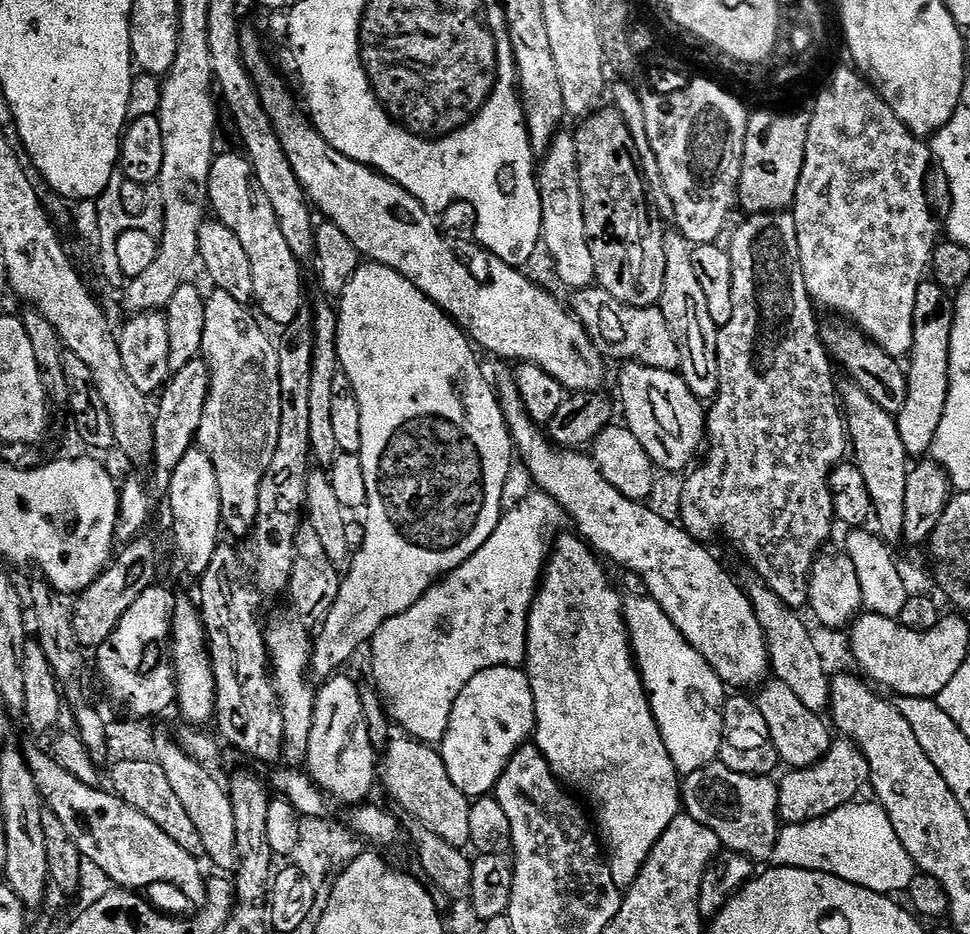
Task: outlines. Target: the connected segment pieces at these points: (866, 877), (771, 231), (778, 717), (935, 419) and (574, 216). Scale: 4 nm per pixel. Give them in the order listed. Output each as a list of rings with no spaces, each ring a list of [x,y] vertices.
[[[879,802],[860,803],[844,804],[838,810],[817,820],[806,821],[804,824],[784,824],[776,834],[776,845],[772,851],[771,863],[777,868],[801,868],[811,872],[825,872],[842,878],[854,886],[862,886],[871,892],[907,893],[911,880],[918,873],[916,863],[902,846],[884,807]]]
[[[788,210],[757,212],[747,218],[749,220],[744,220],[737,226],[736,233],[732,236],[732,245],[727,245],[726,248],[732,267],[734,314],[730,314],[730,322],[726,322],[726,326],[716,333],[716,365],[720,375],[720,385],[706,412],[706,452],[708,448],[708,457],[705,458],[701,468],[693,467],[687,473],[687,476],[689,475],[688,481],[685,482],[684,489],[680,492],[680,517],[678,520],[685,532],[701,542],[708,542],[708,539],[716,531],[720,531],[734,547],[748,552],[748,560],[752,563],[753,570],[760,575],[757,577],[787,608],[800,610],[808,602],[808,575],[812,573],[812,564],[827,545],[824,543],[827,542],[828,535],[832,532],[832,524],[834,525],[832,495],[828,490],[828,479],[833,468],[845,459],[846,425],[841,405],[838,403],[838,384],[837,381],[832,381],[834,364],[824,346],[824,341],[820,339],[820,324],[818,319],[816,320],[817,309],[806,290],[806,282],[798,254],[798,230],[792,213]]]
[[[769,679],[759,692],[760,697],[756,696],[754,701],[765,718],[779,759],[784,764],[788,763],[787,767],[792,770],[813,768],[830,750],[834,739],[833,729],[825,721],[824,725],[817,713],[806,710],[806,706],[802,706],[802,702],[798,702],[798,698],[791,692],[790,686],[786,686],[782,681]]]
[[[935,282],[920,283],[918,298],[914,298],[914,342],[906,360],[908,397],[906,406],[895,413],[902,446],[912,458],[924,458],[931,453],[938,422],[942,422],[946,410],[953,311],[953,301],[945,289]]]
[[[564,130],[554,134],[537,167],[537,188],[542,210],[542,248],[548,251],[556,276],[568,290],[587,288],[595,281],[595,270],[590,247],[587,245],[586,222],[583,218],[581,190],[577,176],[577,152],[575,137]]]

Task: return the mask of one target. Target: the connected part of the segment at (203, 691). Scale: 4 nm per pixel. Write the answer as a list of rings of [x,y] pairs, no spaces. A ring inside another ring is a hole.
[[[177,599],[172,609],[172,638],[170,659],[176,669],[175,707],[192,726],[204,726],[216,714],[216,679],[212,669],[212,655],[208,652],[208,634],[204,631],[204,617],[199,607],[188,600]]]

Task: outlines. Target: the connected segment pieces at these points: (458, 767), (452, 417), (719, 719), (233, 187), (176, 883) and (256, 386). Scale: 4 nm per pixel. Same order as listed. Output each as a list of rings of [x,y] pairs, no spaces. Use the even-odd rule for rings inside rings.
[[[503,664],[474,674],[454,702],[442,741],[442,755],[450,782],[469,798],[489,795],[512,755],[535,731],[534,694],[527,671]]]
[[[371,262],[361,263],[360,268],[352,275],[346,290],[338,298],[337,315],[337,358],[339,367],[350,378],[350,386],[354,386],[354,394],[358,398],[358,406],[362,414],[362,446],[359,450],[362,462],[362,474],[366,474],[366,513],[368,521],[364,524],[364,541],[360,548],[355,549],[346,571],[343,573],[338,598],[334,598],[334,606],[330,606],[328,617],[319,625],[320,637],[315,637],[312,649],[312,663],[310,665],[310,679],[313,685],[319,686],[325,680],[333,679],[341,671],[340,668],[360,647],[367,645],[374,638],[382,625],[390,622],[398,614],[410,610],[414,602],[423,599],[426,590],[448,575],[462,562],[466,562],[479,550],[494,534],[498,526],[504,504],[504,483],[508,480],[508,471],[514,464],[514,449],[512,447],[512,435],[508,433],[508,423],[504,420],[504,411],[500,408],[500,398],[496,394],[495,387],[484,377],[480,369],[480,360],[477,349],[471,340],[465,336],[455,320],[451,320],[443,310],[434,303],[414,282],[402,278],[394,270],[390,270],[381,264]]]
[[[650,598],[643,599],[625,599],[622,604],[624,621],[632,642],[632,655],[640,670],[644,691],[648,693],[648,705],[652,707],[652,717],[656,719],[656,725],[662,734],[662,742],[674,762],[677,773],[696,772],[719,757],[723,742],[723,708],[726,701],[726,686],[720,681],[718,674],[714,674],[714,670],[706,660],[698,654],[698,650],[694,650],[688,645],[686,638],[682,638],[678,626],[670,622],[662,606],[658,606],[658,602]]]
[[[232,152],[219,153],[211,164],[207,192],[209,207],[211,211],[216,211],[215,219],[238,236],[250,258],[254,304],[260,307],[259,315],[265,321],[273,320],[277,326],[294,322],[294,318],[298,318],[302,311],[303,304],[300,303],[304,300],[304,288],[300,285],[302,264],[287,246],[279,230],[278,220],[274,218],[274,210],[270,210],[266,194],[262,194],[256,185],[256,176],[248,157],[243,154],[235,156]]]
[[[40,748],[27,749],[26,757],[43,807],[51,811],[61,823],[63,833],[70,836],[83,859],[89,865],[92,863],[98,871],[105,872],[113,880],[113,885],[124,890],[149,890],[156,883],[162,883],[169,889],[177,890],[185,879],[190,881],[202,874],[202,868],[196,865],[197,857],[182,850],[177,842],[164,834],[146,814],[128,805],[114,791],[103,792],[103,787],[91,788],[86,786],[86,782],[78,782],[78,778],[74,778],[74,774],[66,774],[66,770],[62,770],[62,766],[58,766],[58,762],[45,749],[44,752]]]
[[[222,291],[212,294],[204,302],[206,326],[200,347],[212,381],[200,423],[198,447],[209,456],[217,475],[223,527],[244,538],[256,524],[258,490],[278,446],[278,354],[273,337],[271,340],[264,333],[265,325],[255,315],[252,317],[245,305]]]

